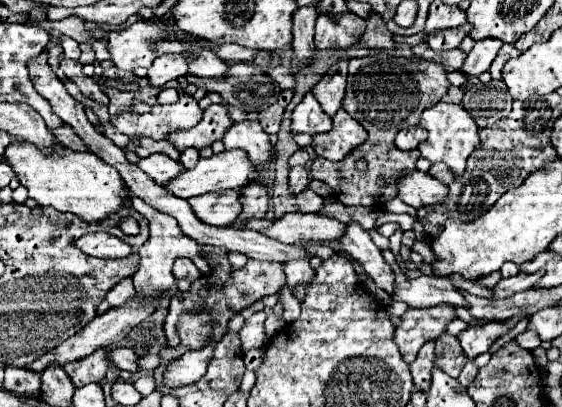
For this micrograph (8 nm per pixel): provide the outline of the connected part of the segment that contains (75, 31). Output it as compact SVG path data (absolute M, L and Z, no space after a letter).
M68 16L68 18L60 20L60 22L46 20L46 22L42 22L42 28L44 30L58 30L60 34L74 38L76 42L86 42L86 44L94 44L96 42L96 38L92 38L86 32L86 28L84 28L84 24L82 24L82 20L78 16Z

